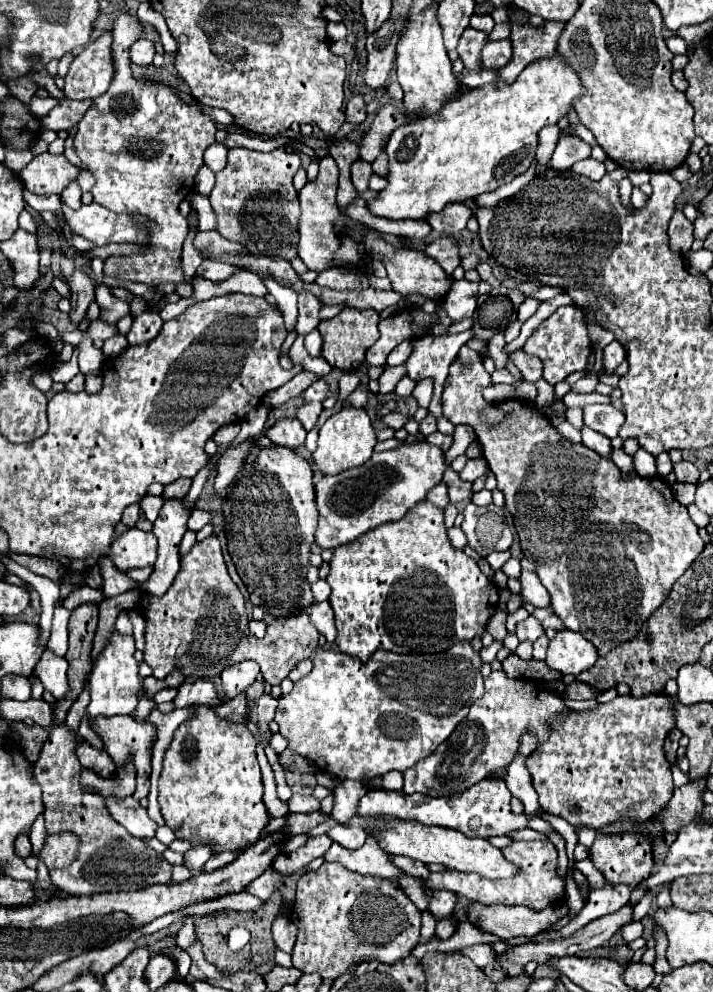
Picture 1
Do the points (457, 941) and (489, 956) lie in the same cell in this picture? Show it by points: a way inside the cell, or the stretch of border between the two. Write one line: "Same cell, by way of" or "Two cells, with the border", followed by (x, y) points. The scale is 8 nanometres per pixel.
Two cells, with the border (458, 952), (466, 947), (470, 947), (473, 945), (484, 943), (494, 944)

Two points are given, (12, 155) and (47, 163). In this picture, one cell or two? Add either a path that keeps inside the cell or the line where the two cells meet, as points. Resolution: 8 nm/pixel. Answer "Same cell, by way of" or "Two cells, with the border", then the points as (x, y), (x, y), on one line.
Two cells, with the border (18, 175), (21, 173), (21, 170), (34, 158), (34, 156)

